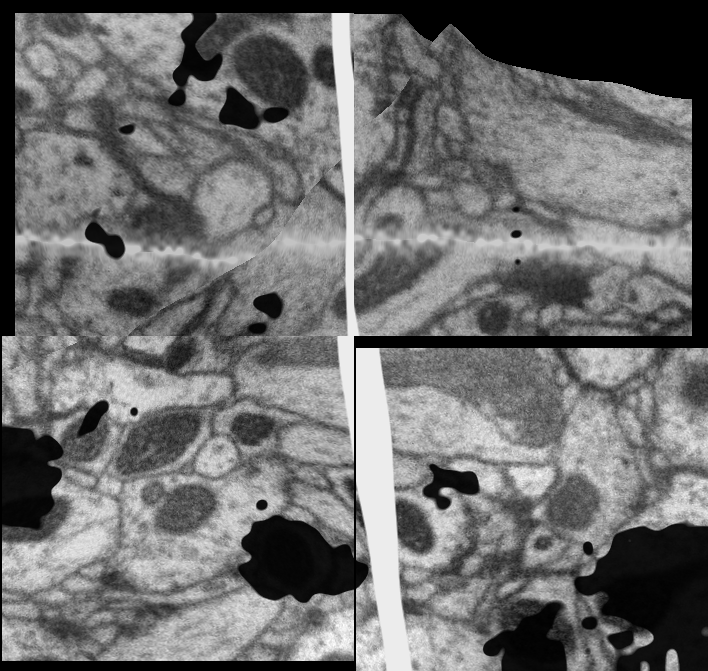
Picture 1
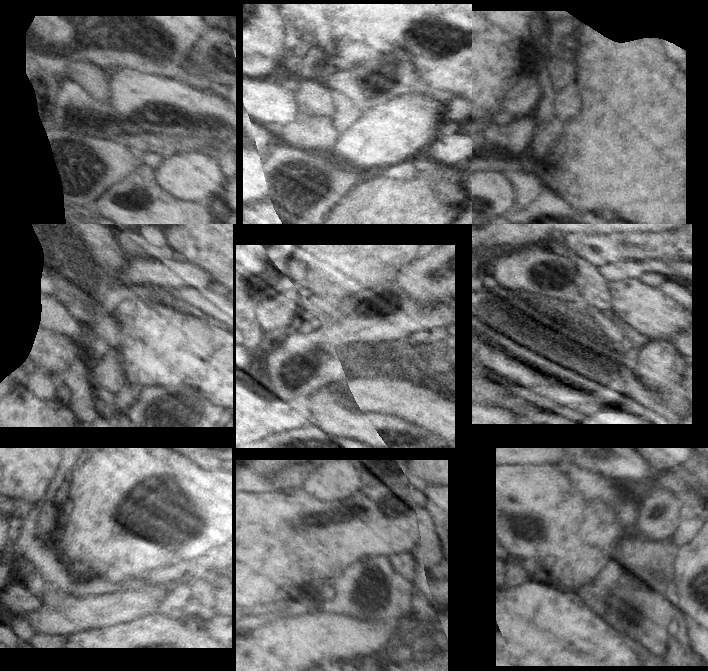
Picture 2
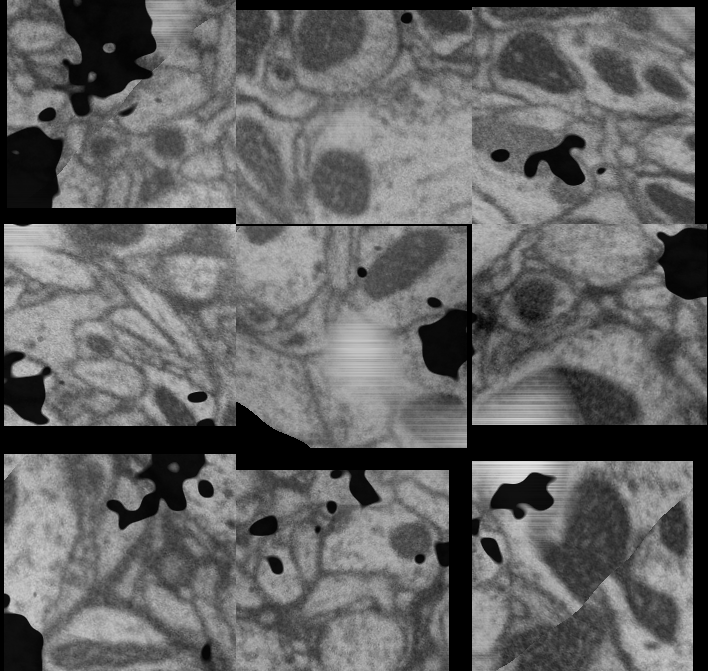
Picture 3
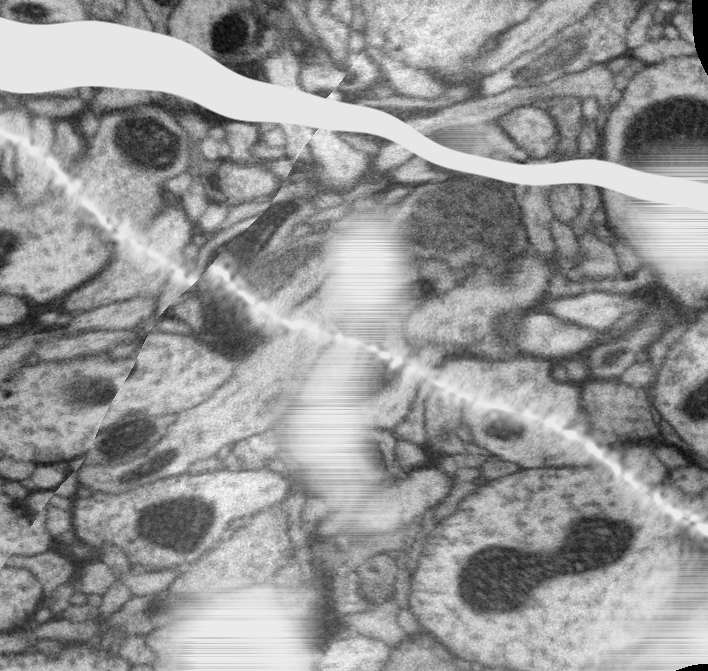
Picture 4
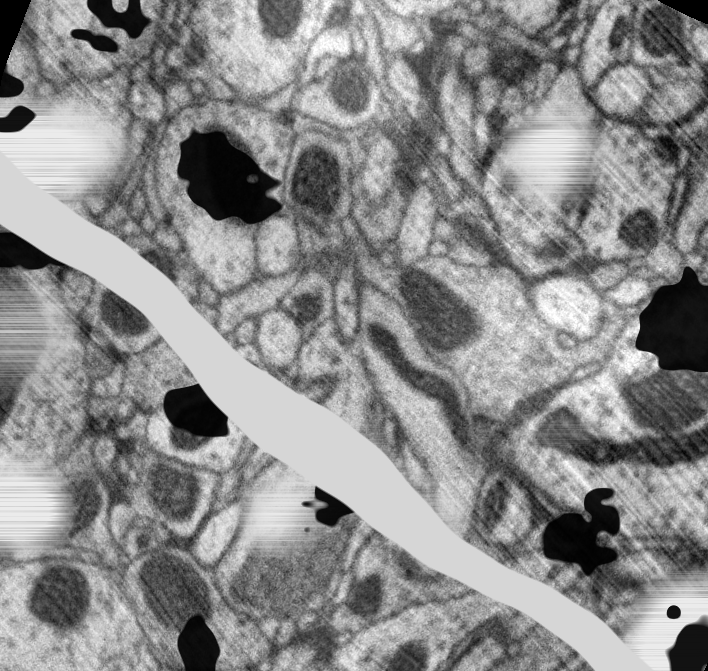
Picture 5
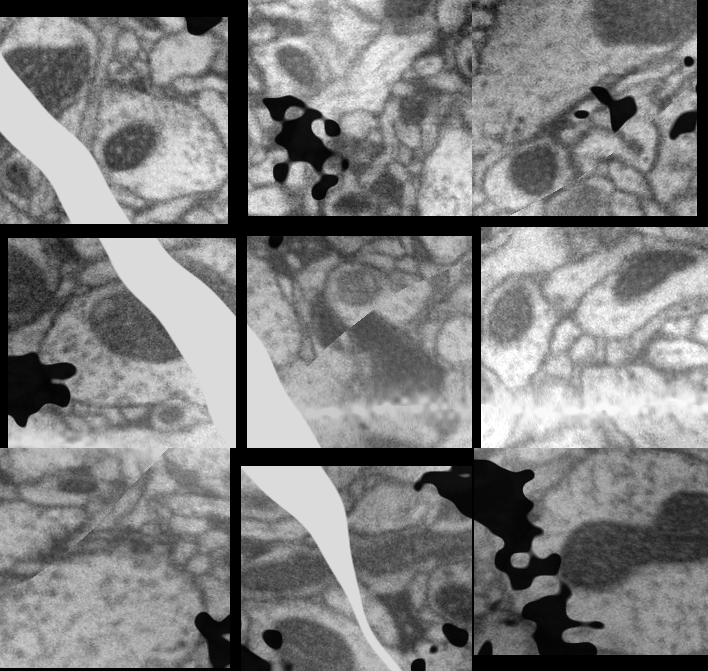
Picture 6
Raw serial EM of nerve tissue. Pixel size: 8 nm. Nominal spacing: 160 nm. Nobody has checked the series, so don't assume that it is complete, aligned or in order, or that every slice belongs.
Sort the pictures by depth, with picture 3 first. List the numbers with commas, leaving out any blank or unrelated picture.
3, 5, 1, 2, 4, 6

